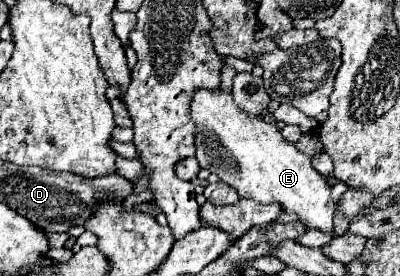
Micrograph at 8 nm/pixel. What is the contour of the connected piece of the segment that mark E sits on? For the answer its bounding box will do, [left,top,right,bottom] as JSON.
[190,90,334,234]

